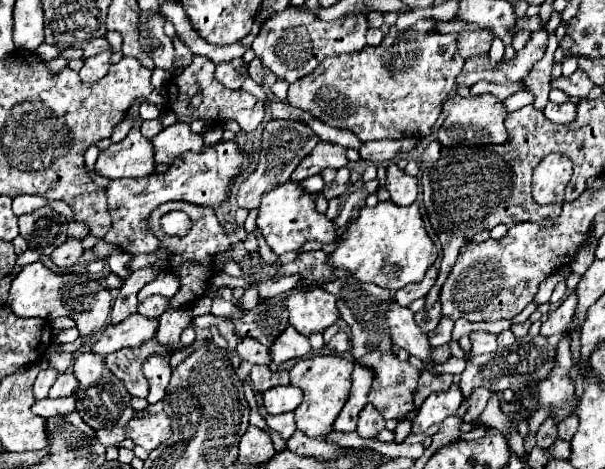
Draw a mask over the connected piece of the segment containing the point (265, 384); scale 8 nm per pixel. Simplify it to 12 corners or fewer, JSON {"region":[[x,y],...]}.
{"region":[[254,366],[250,380],[264,394],[274,386],[288,386],[288,372],[272,372],[268,366]]}

